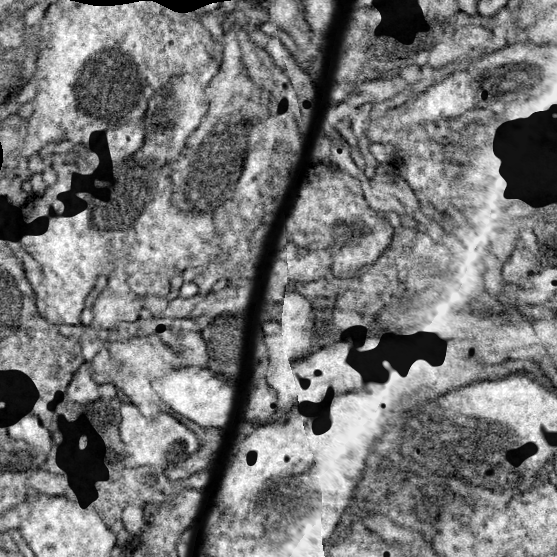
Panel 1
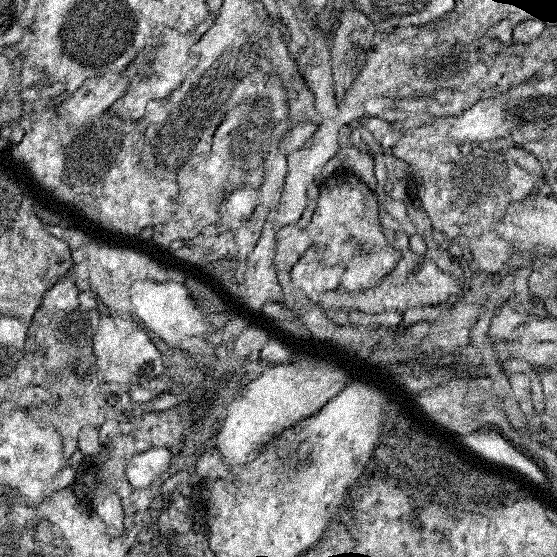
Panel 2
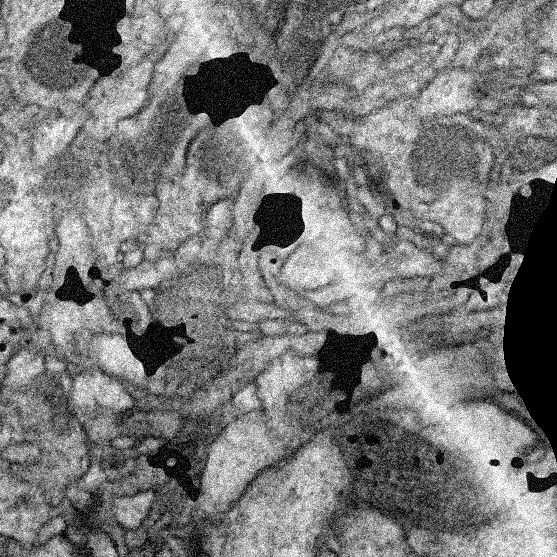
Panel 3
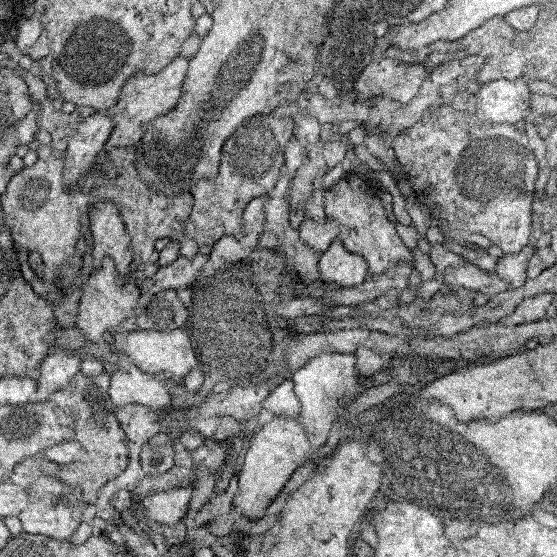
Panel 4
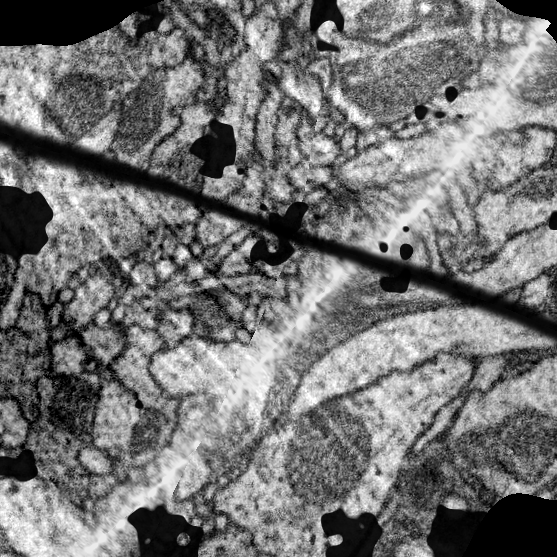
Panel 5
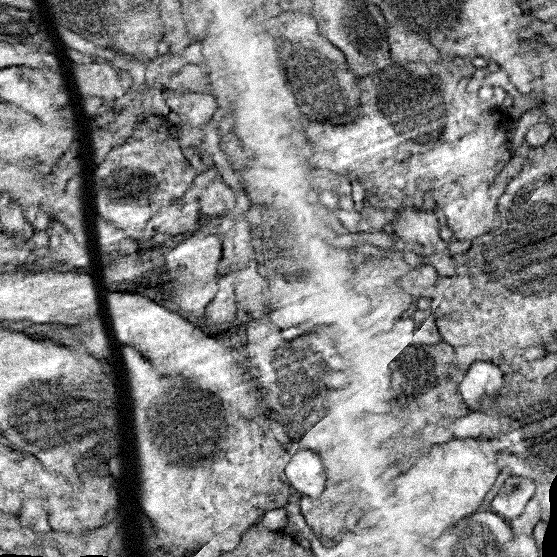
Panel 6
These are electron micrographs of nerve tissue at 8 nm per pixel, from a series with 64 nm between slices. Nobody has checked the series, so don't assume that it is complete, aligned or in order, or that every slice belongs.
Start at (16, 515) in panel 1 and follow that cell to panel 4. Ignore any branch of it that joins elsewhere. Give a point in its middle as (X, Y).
(28, 472)

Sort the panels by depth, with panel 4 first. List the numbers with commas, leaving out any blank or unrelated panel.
4, 3, 2, 1, 6, 5

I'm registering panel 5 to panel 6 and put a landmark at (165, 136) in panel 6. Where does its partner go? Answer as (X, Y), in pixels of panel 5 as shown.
(332, 212)

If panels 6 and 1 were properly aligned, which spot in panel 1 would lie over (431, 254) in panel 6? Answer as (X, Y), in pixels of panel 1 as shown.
(100, 340)

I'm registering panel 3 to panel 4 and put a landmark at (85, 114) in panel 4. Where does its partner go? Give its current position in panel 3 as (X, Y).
(50, 115)

